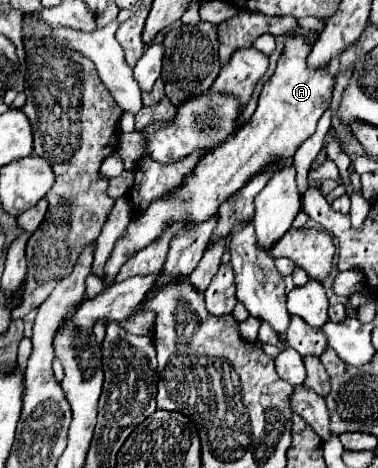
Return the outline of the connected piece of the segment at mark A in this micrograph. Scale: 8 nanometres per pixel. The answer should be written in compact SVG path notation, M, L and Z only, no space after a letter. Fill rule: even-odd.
M287 37L285 51L279 57L275 75L265 83L257 109L249 123L243 123L225 143L211 149L197 165L195 175L191 175L177 193L171 197L157 199L149 205L149 209L135 217L129 227L125 229L121 241L117 241L117 249L113 249L113 257L107 261L107 281L113 283L119 267L125 259L143 249L145 245L153 243L169 221L187 221L187 223L201 223L207 221L211 215L217 213L219 205L233 195L253 173L259 173L265 165L273 161L287 159L295 153L295 149L315 133L317 121L321 119L323 111L329 107L331 91L333 91L333 75L327 69L309 69L305 65L305 57L313 47L311 39L303 37Z

